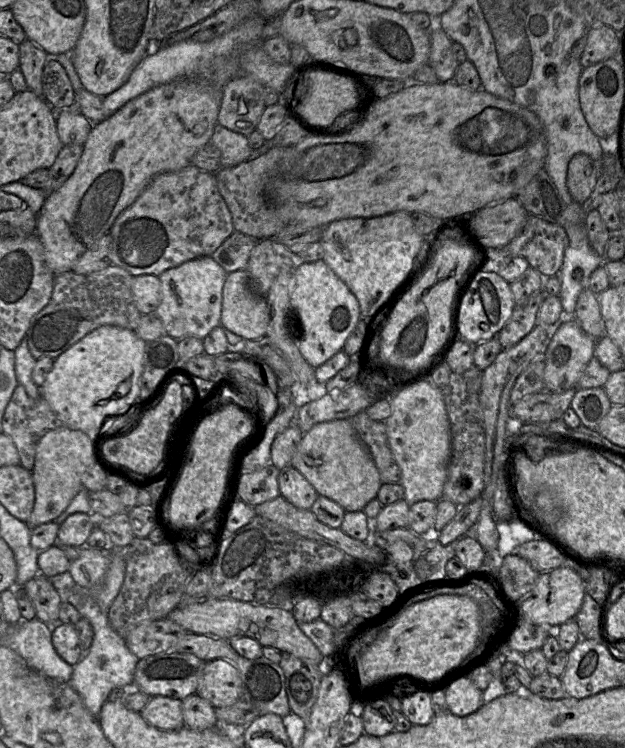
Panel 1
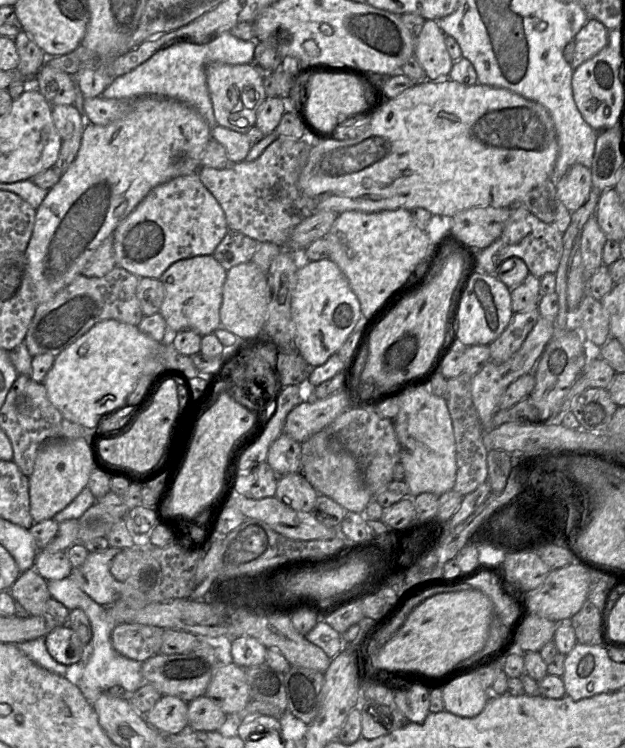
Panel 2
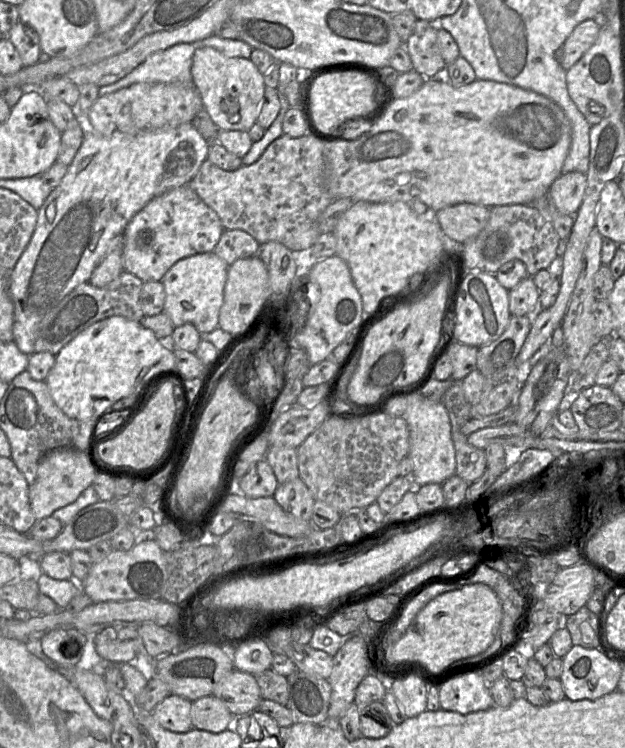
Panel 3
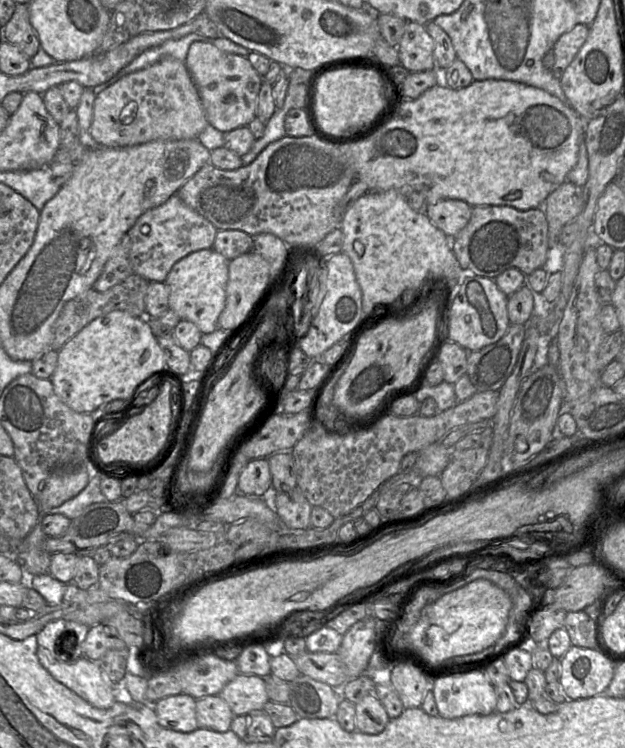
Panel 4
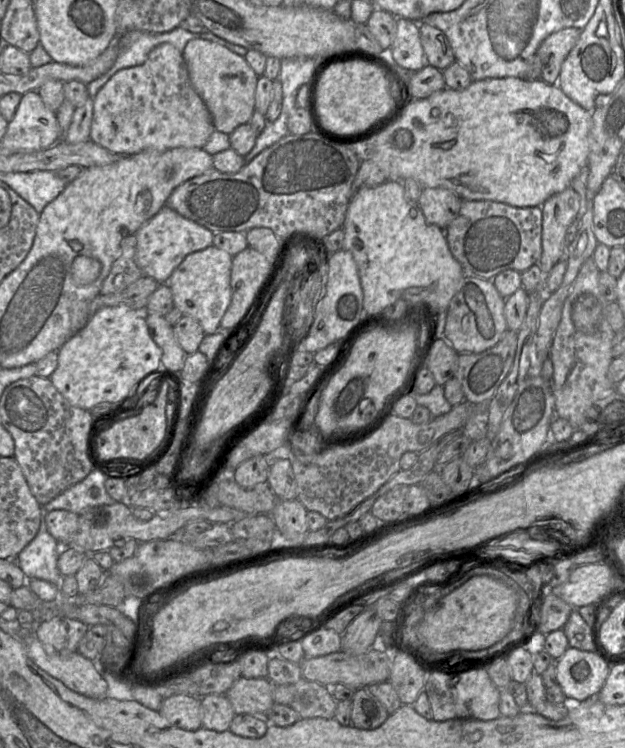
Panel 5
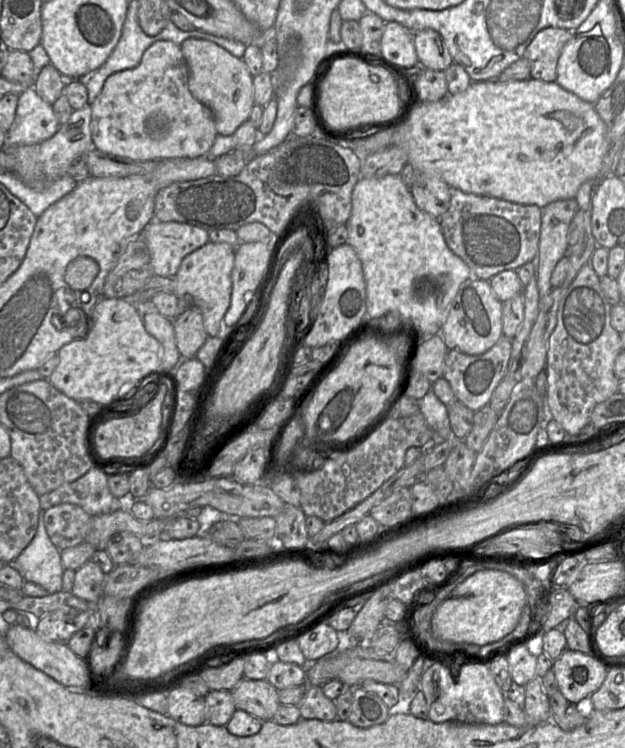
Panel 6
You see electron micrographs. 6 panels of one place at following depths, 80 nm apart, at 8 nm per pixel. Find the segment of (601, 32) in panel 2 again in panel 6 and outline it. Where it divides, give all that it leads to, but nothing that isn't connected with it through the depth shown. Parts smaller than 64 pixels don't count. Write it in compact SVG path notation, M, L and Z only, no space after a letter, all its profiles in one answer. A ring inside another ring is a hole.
M548 27L540 30L524 51L523 58L530 61L531 79L555 82L557 63L571 31Z

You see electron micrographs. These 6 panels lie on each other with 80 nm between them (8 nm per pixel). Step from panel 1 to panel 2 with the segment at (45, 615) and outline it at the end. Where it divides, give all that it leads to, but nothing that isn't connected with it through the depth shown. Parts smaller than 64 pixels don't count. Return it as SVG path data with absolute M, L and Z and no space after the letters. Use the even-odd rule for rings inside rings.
M35 569L21 573L8 591L32 616L45 614L45 603L51 595L47 581Z

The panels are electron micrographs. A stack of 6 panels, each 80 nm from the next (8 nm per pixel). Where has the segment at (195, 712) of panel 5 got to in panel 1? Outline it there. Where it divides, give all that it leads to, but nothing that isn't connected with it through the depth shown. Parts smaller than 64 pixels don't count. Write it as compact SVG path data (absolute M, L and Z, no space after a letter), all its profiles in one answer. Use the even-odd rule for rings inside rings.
M153 696L139 713L146 722L160 730L176 731L185 726L182 700L179 699Z

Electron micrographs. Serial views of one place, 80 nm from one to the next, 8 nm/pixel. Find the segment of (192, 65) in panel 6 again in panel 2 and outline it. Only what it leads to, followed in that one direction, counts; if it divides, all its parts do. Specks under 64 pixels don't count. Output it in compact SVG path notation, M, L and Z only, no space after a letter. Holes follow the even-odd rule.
M212 62L205 67L206 85L217 125L247 134L255 126L257 113L267 96L264 90L264 73L254 64L230 65Z

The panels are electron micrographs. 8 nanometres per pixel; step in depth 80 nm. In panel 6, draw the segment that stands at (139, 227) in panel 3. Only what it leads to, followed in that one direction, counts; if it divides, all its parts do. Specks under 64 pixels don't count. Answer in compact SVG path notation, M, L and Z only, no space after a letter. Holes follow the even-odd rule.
M152 220L139 234L146 242L154 275L173 278L183 258L209 242L209 232L175 221Z

